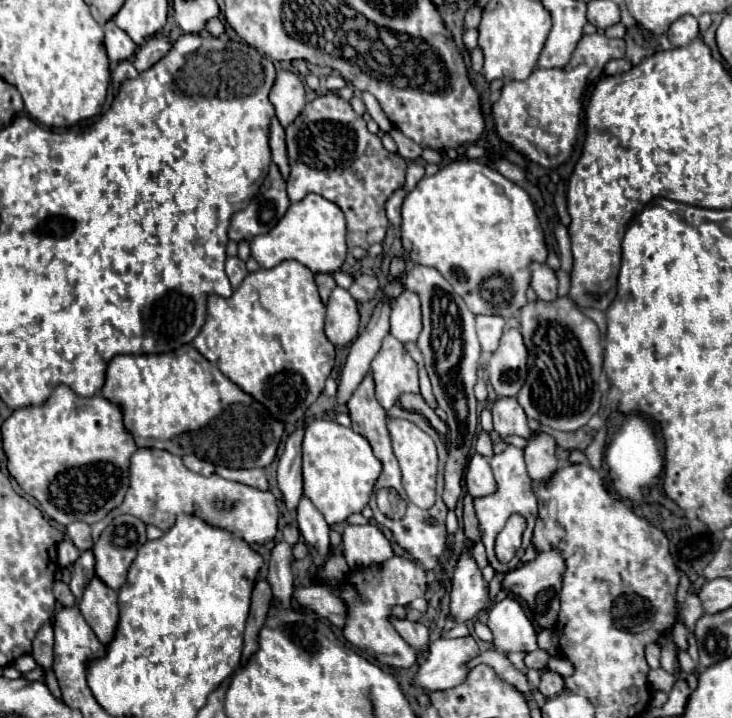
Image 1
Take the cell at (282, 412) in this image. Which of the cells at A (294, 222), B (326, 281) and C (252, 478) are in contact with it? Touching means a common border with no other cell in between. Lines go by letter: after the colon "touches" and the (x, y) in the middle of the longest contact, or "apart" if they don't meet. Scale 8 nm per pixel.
A: touches (293, 260)
B: touches (317, 291)
C: apart

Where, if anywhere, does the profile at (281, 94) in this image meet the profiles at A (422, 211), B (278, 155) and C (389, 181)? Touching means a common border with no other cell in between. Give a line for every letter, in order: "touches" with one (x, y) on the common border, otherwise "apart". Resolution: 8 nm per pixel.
A: apart
B: touches (279, 121)
C: touches (298, 114)

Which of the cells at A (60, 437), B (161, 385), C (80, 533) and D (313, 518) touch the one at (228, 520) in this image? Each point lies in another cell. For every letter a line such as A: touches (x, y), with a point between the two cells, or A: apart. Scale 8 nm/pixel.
A: touches (124, 494)
B: touches (161, 449)
C: touches (90, 534)
D: apart

